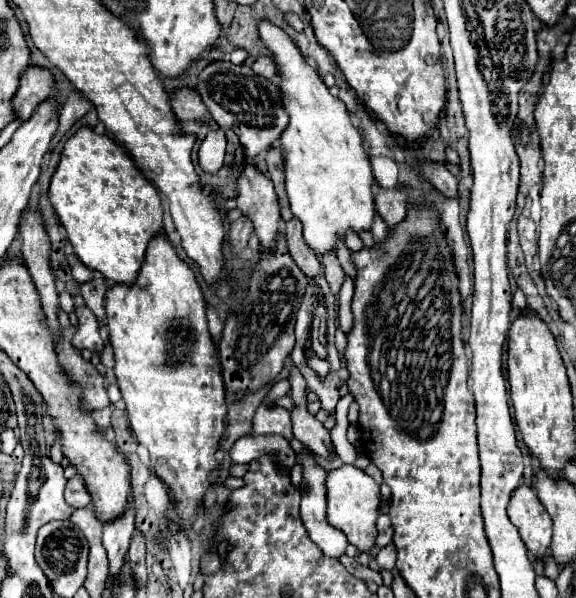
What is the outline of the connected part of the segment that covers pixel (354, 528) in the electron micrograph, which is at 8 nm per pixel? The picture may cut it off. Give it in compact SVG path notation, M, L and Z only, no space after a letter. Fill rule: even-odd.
M343 466L337 470L329 470L327 474L327 520L333 528L341 530L349 544L357 548L357 552L369 552L375 546L377 538L377 510L381 504L379 484L369 478L363 470L355 466Z

